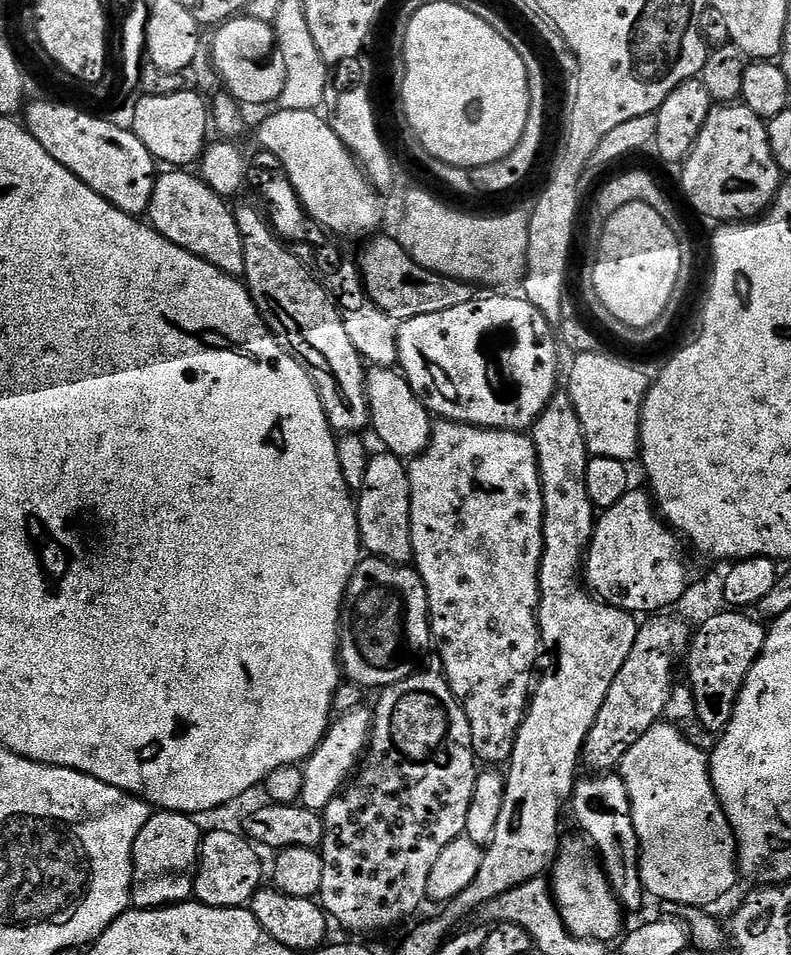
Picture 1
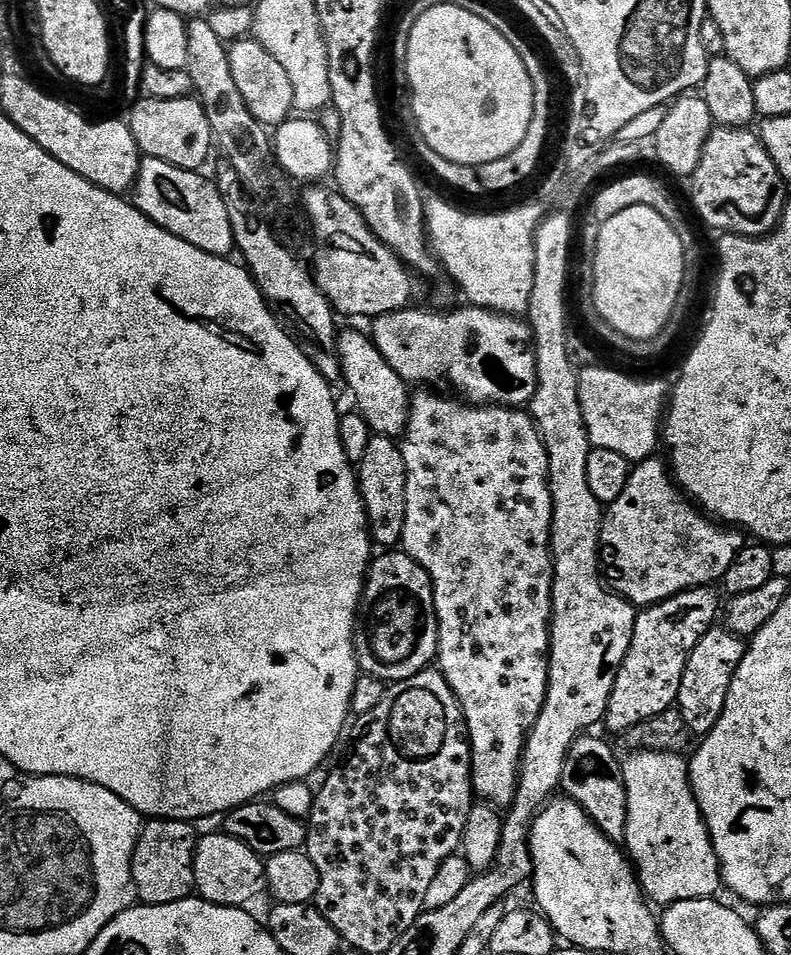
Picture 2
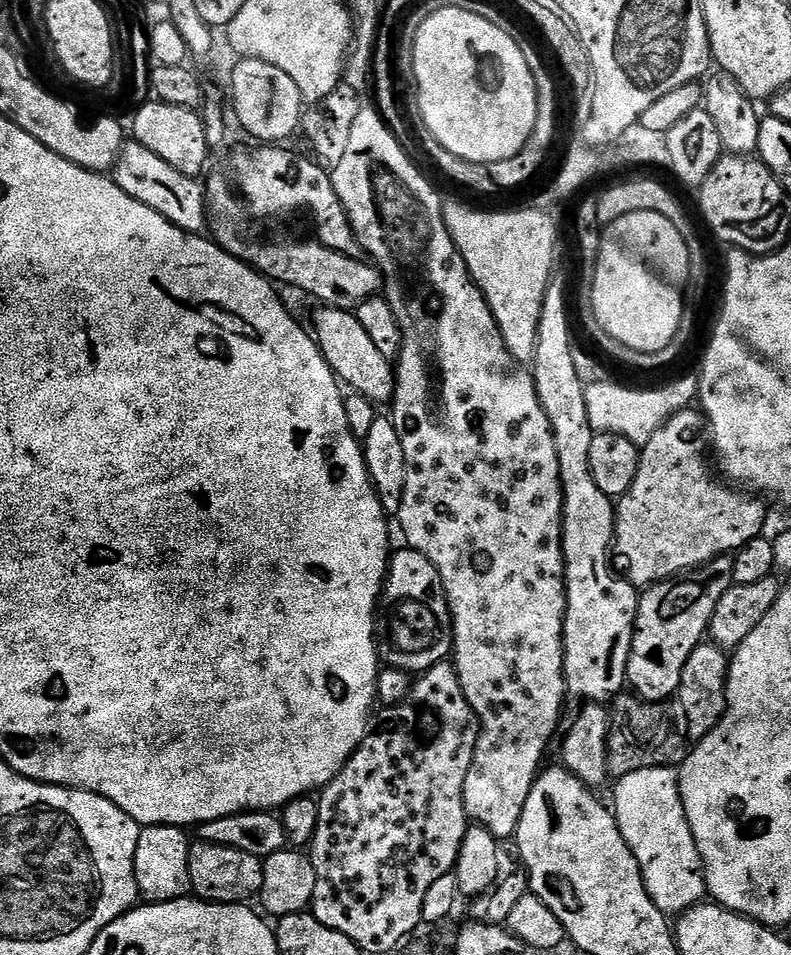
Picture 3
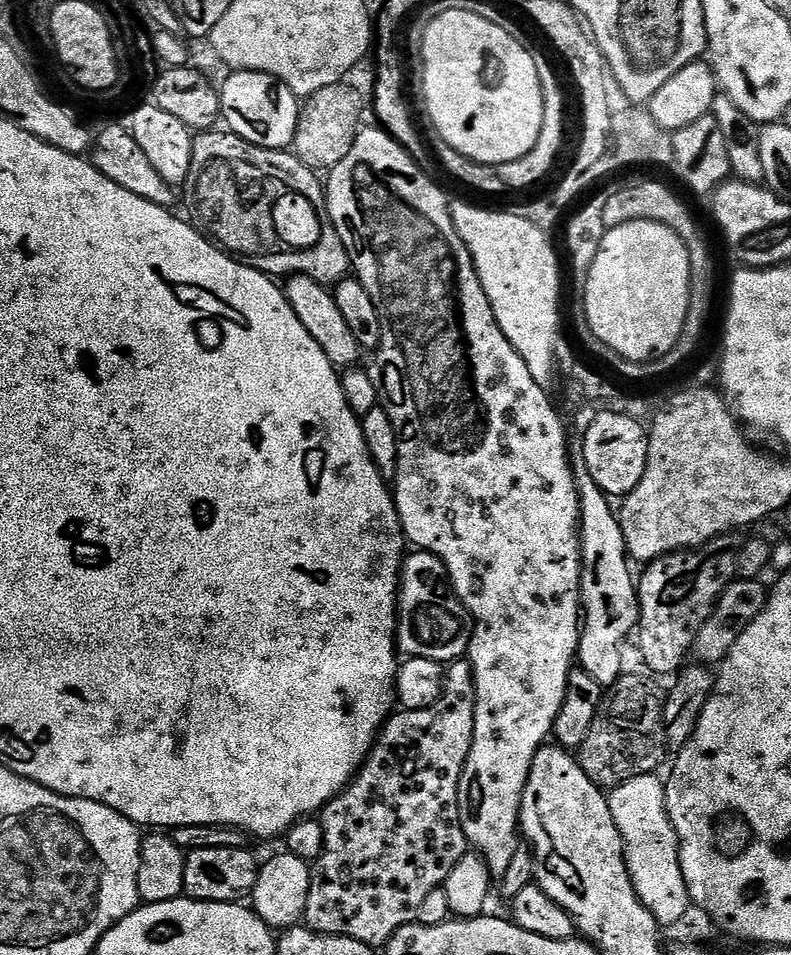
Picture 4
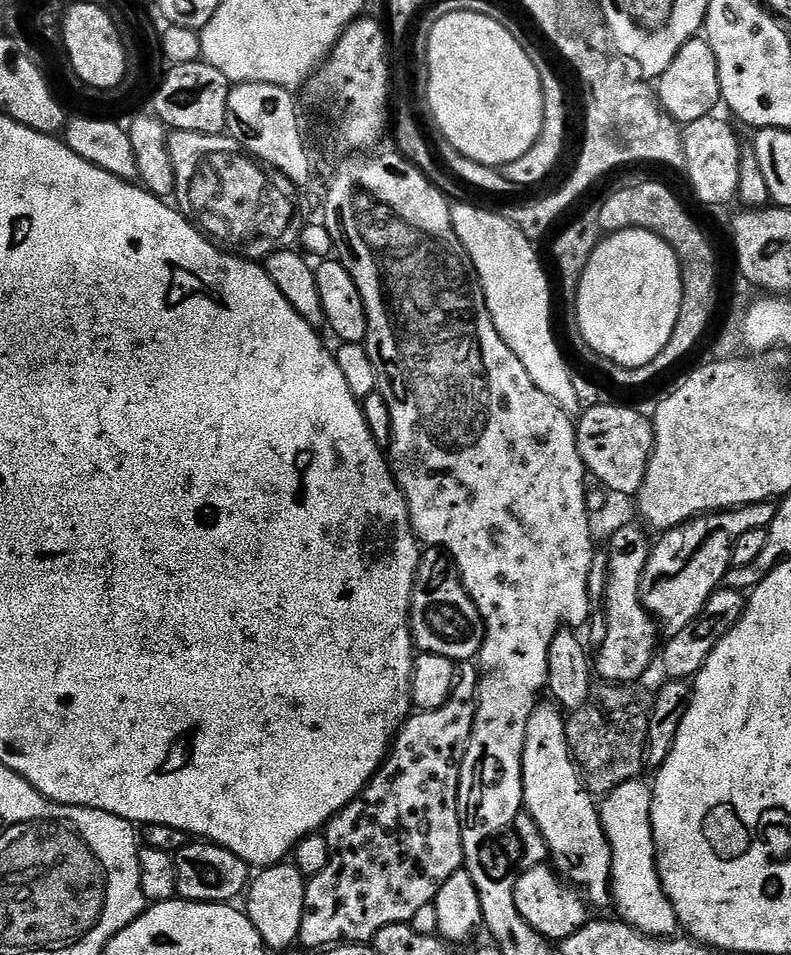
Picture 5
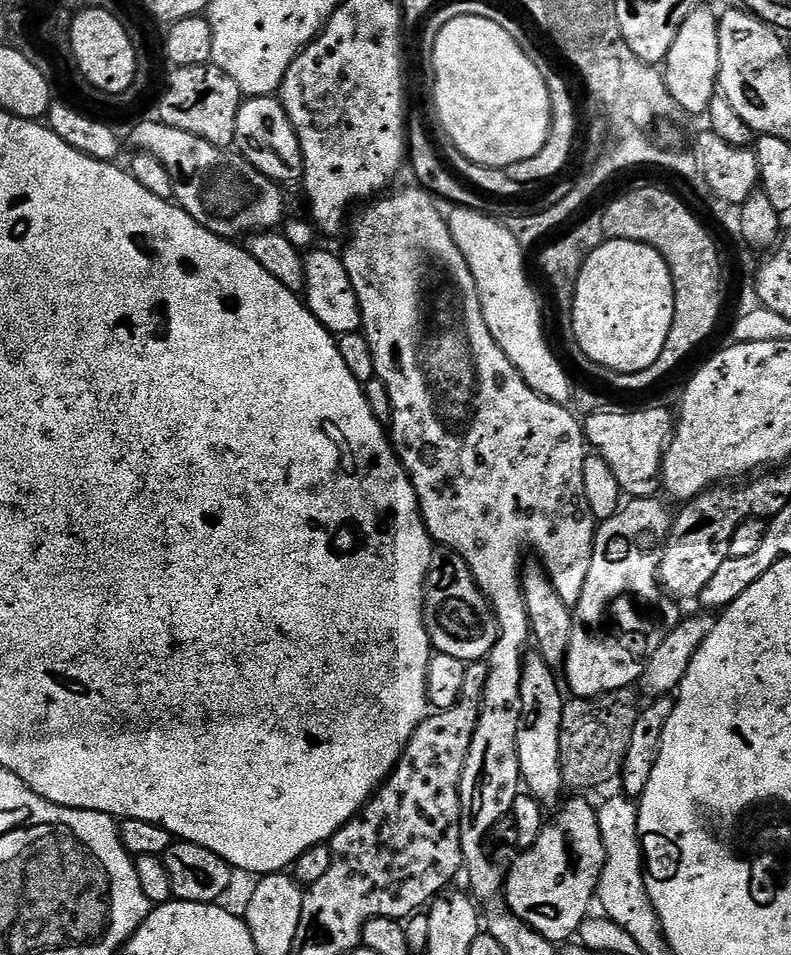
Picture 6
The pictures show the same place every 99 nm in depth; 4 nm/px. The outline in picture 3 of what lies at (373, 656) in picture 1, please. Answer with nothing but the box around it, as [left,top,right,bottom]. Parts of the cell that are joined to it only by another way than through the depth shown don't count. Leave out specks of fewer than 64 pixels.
[376,546,452,674]

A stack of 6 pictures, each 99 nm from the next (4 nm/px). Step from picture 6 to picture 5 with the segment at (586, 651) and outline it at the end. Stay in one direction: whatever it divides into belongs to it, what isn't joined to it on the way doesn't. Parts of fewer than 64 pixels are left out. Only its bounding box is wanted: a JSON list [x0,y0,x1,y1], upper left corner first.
[594,523,658,682]

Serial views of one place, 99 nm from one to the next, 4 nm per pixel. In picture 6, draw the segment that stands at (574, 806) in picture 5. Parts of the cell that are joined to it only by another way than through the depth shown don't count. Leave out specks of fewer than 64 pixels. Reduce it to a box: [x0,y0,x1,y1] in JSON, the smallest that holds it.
[516,650,566,806]

